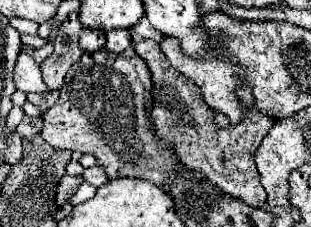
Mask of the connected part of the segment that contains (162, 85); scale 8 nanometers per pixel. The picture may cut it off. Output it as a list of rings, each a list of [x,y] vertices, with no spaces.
[[[142,40],[134,46],[138,56],[142,56],[152,72],[154,82],[154,108],[152,122],[156,134],[164,140],[172,142],[176,156],[190,170],[200,172],[212,184],[216,184],[224,194],[240,198],[244,204],[262,208],[266,202],[266,192],[260,184],[260,176],[254,164],[254,152],[260,146],[262,138],[272,128],[274,120],[258,112],[256,108],[248,110],[248,116],[240,124],[232,124],[232,128],[220,128],[214,124],[214,110],[202,100],[202,94],[194,82],[184,78],[178,70],[172,68],[168,58],[162,54],[158,42]]]

